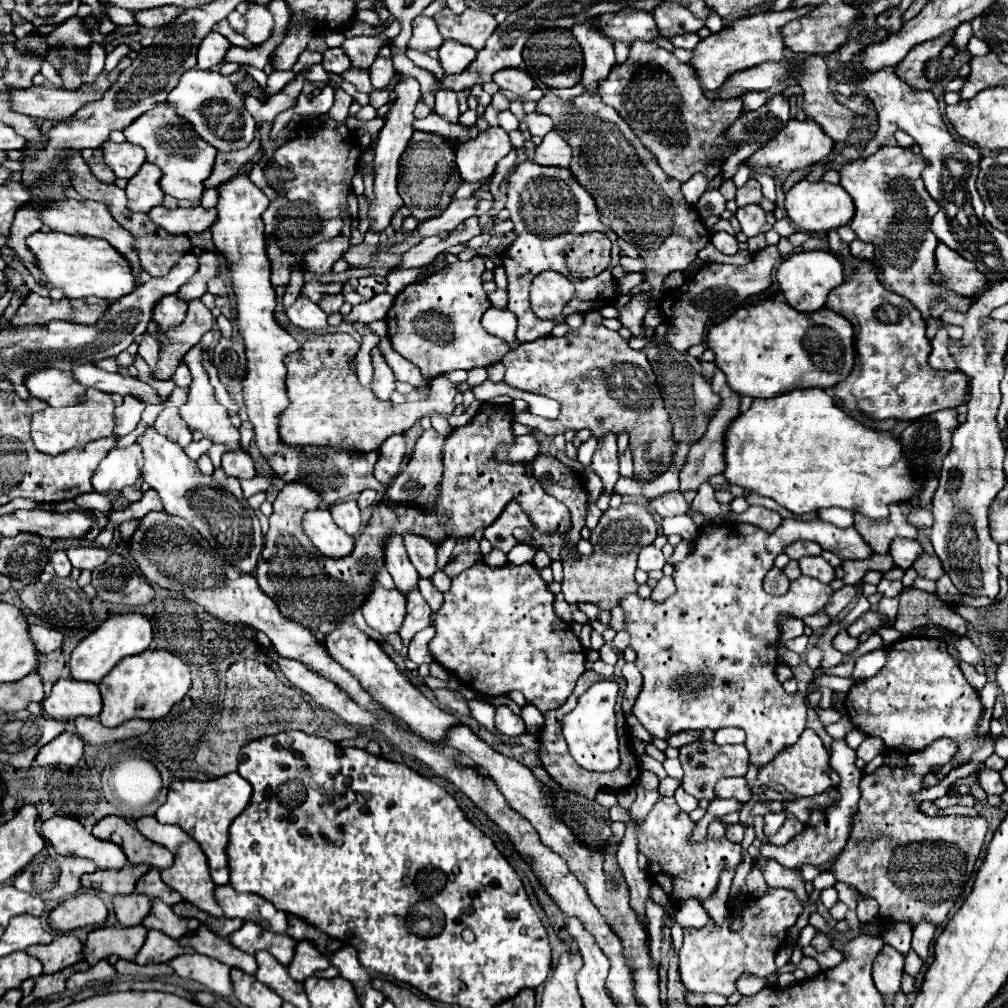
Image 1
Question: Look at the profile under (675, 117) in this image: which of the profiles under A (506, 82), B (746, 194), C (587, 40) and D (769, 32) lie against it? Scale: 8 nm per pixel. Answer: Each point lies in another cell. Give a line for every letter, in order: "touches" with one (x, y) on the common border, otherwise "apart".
A: apart
B: apart
C: touches (605, 78)
D: touches (696, 74)

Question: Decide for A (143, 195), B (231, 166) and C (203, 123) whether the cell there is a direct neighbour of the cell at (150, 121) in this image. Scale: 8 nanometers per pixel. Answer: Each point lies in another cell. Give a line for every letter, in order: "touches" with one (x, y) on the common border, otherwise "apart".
A: touches (160, 177)
B: touches (210, 171)
C: touches (191, 126)

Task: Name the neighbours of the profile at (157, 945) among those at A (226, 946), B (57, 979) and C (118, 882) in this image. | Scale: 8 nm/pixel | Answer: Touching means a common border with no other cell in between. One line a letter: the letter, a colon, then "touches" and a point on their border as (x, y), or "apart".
A: touches (186, 945)
B: apart
C: apart

